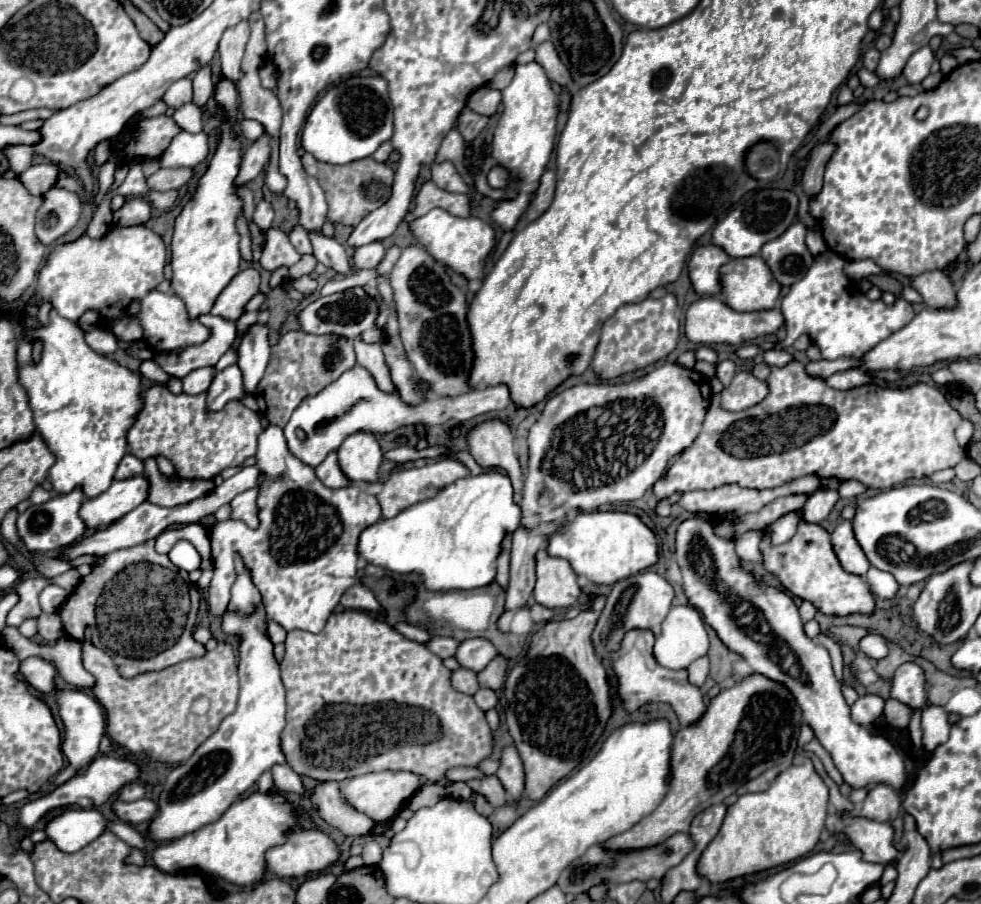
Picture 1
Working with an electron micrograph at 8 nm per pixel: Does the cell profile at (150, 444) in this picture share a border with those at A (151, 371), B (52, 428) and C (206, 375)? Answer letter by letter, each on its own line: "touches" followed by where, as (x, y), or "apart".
A: touches (157, 383)
B: touches (134, 420)
C: touches (193, 394)

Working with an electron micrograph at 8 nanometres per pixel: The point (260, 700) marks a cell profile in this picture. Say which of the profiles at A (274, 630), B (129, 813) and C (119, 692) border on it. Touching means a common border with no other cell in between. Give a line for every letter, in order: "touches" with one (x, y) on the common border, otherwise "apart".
A: touches (266, 635)
B: touches (155, 812)
C: touches (225, 718)

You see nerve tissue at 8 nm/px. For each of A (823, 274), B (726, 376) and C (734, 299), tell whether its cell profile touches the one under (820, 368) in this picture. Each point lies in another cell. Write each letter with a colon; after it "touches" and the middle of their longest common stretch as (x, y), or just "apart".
A: touches (840, 358)
B: apart
C: apart

